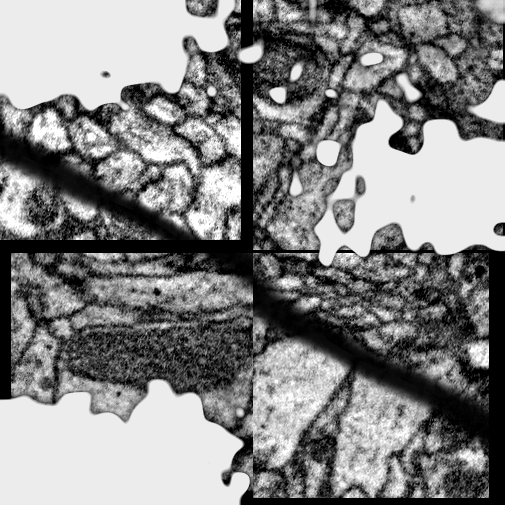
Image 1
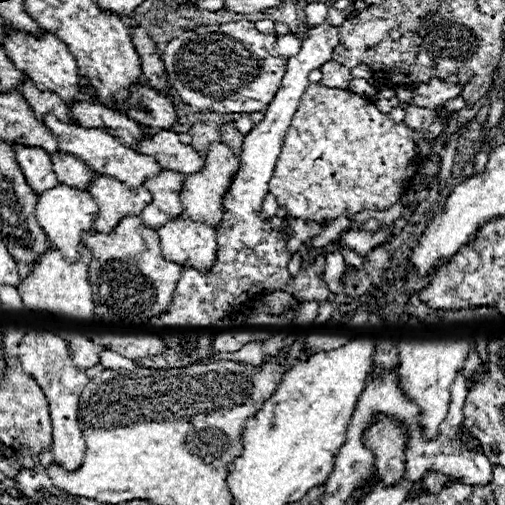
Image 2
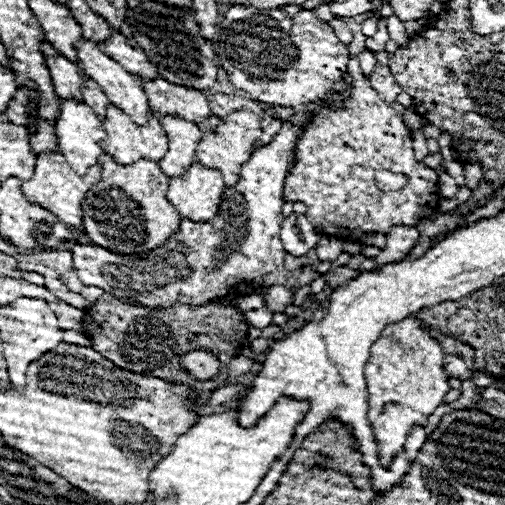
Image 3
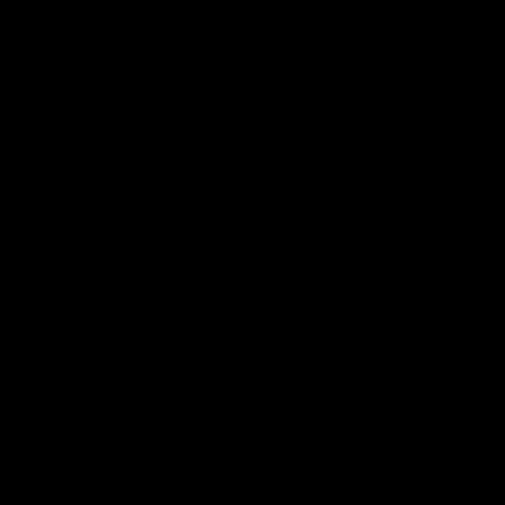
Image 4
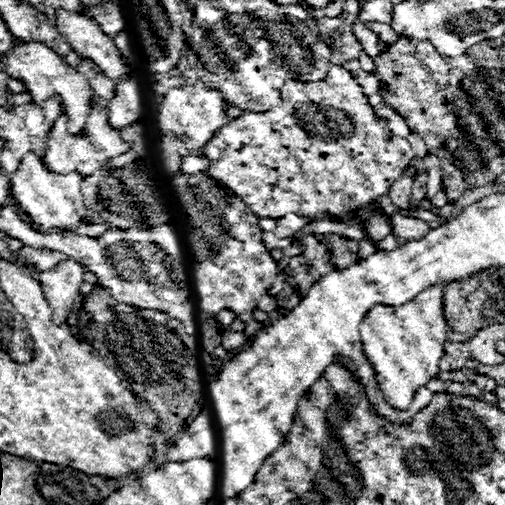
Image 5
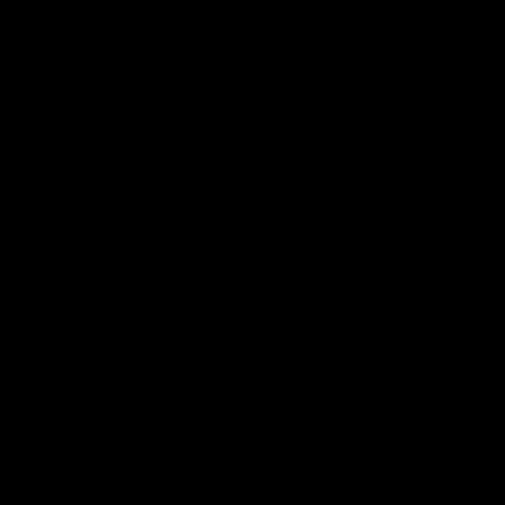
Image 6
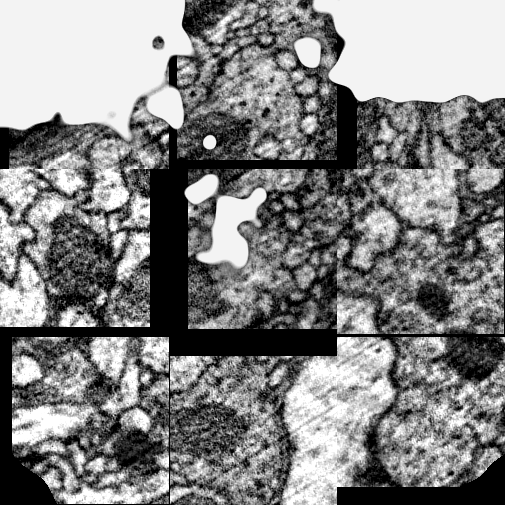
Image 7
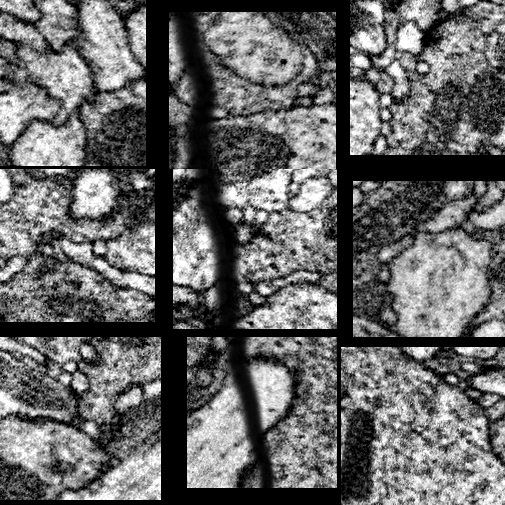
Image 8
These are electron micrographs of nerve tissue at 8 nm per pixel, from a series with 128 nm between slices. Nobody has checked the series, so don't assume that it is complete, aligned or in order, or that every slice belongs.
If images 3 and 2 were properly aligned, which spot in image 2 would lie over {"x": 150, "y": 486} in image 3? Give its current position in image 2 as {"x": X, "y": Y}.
{"x": 218, "y": 482}

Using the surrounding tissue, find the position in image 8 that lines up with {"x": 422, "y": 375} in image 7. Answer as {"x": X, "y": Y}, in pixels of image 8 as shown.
{"x": 308, "y": 453}

